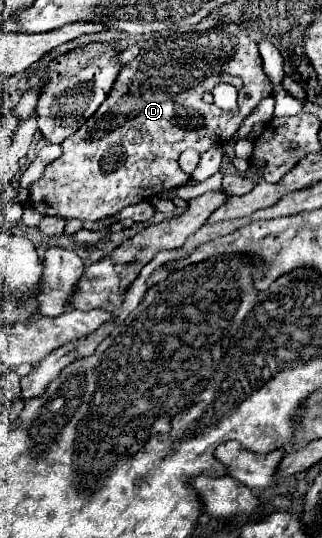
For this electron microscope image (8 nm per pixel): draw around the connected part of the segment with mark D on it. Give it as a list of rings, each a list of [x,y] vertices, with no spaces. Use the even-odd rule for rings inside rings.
[[[222,24],[206,32],[152,36],[140,42],[140,54],[120,70],[106,102],[78,128],[76,134],[62,142],[62,156],[30,186],[32,206],[44,216],[104,220],[130,204],[138,204],[164,190],[180,188],[190,180],[190,176],[178,166],[180,154],[184,150],[196,150],[202,154],[214,146],[230,142],[242,120],[268,94],[272,94],[272,82],[264,74],[258,44],[250,40],[238,24]],[[222,74],[238,76],[244,82],[238,92],[238,110],[234,114],[224,114],[216,104],[202,100],[206,92],[222,82]]]

